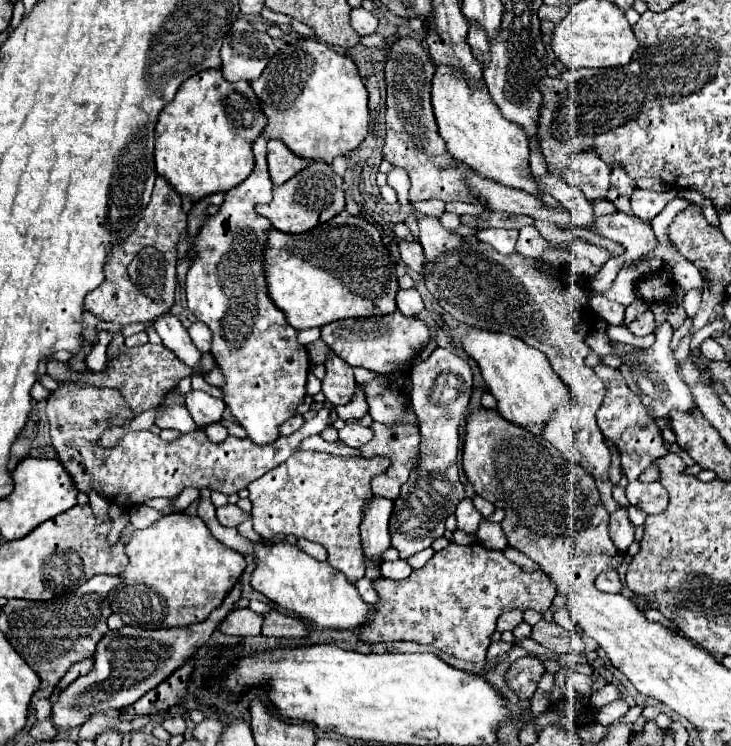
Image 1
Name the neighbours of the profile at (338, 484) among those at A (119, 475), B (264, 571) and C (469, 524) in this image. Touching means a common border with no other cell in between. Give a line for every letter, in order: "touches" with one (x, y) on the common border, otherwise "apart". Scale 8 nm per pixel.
A: touches (272, 468)
B: touches (340, 571)
C: apart

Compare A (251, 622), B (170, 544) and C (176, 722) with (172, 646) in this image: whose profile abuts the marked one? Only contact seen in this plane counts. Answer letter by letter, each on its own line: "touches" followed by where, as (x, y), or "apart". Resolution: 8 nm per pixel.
A: touches (225, 617)
B: touches (185, 625)
C: apart

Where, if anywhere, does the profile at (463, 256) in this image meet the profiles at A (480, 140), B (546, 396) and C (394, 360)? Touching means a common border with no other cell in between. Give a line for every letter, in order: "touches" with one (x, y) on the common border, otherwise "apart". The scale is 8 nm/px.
A: apart
B: touches (544, 355)
C: apart

